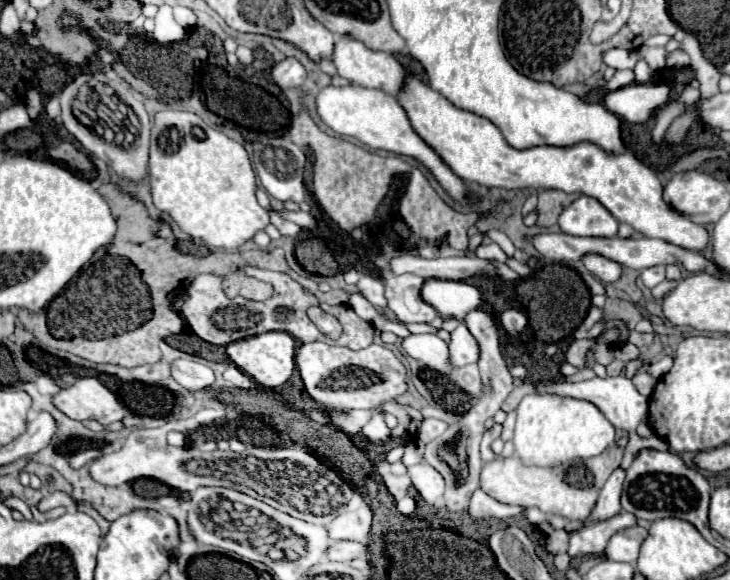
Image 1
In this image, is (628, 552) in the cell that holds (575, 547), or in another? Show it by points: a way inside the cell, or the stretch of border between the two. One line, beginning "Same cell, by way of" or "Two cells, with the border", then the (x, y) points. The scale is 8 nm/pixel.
Two cells, with the border (603, 556), (609, 540), (617, 532), (625, 528), (632, 528), (640, 523)

